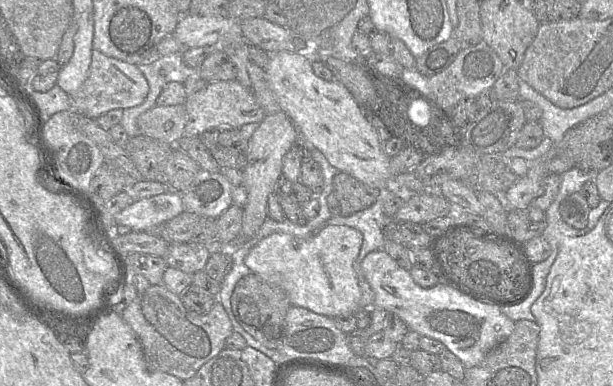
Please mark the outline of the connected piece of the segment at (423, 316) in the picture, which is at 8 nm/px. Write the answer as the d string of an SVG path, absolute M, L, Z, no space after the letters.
M383 249L368 253L361 270L374 292L374 305L396 314L410 330L440 341L459 358L465 369L478 365L514 331L515 322L502 311L502 305L487 304L461 294L439 281L432 288L415 283L408 270L400 267Z

